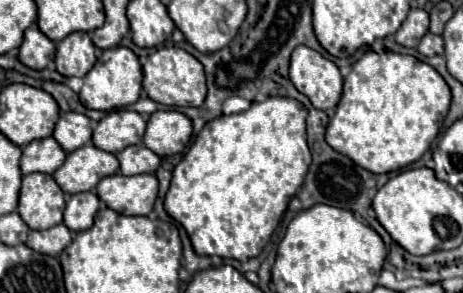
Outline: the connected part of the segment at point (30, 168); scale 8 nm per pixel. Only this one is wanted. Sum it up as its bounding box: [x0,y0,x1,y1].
[20,138,66,174]

